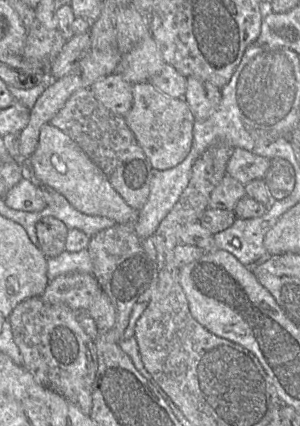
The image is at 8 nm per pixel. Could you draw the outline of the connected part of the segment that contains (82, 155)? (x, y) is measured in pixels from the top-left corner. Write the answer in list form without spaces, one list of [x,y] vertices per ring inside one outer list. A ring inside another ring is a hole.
[[[47,123],[40,129],[39,144],[31,155],[36,177],[45,185],[61,193],[78,211],[104,216],[116,223],[134,223],[138,211],[132,209],[112,187],[102,170],[67,134]]]

